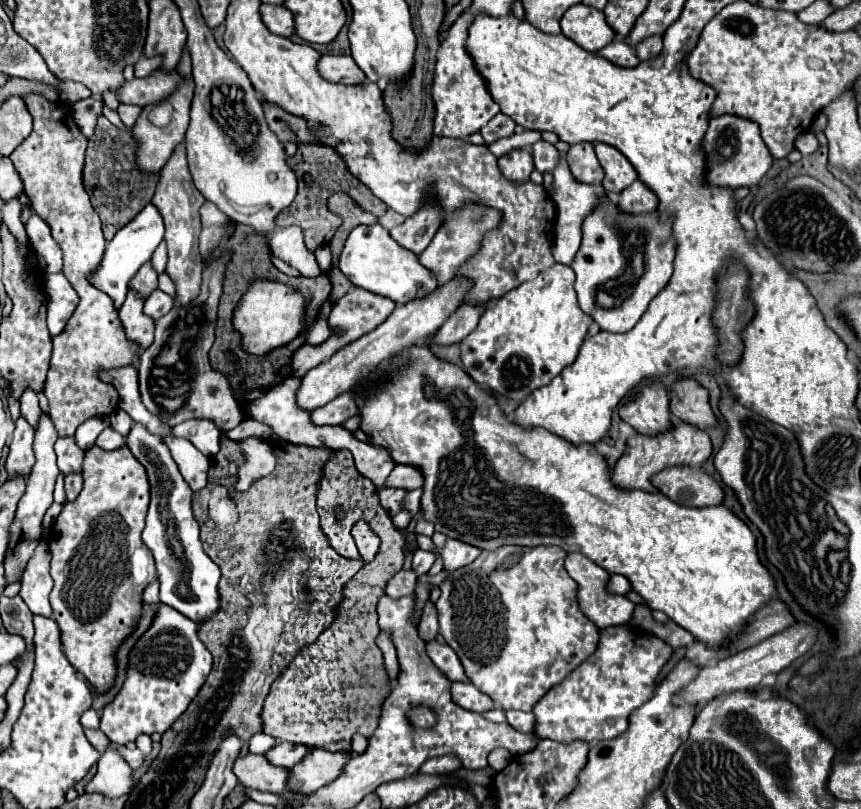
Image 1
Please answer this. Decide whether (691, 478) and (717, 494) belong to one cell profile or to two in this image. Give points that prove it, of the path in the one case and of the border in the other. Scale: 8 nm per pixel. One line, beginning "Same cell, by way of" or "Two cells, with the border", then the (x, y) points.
Same cell, by way of (701, 486)

